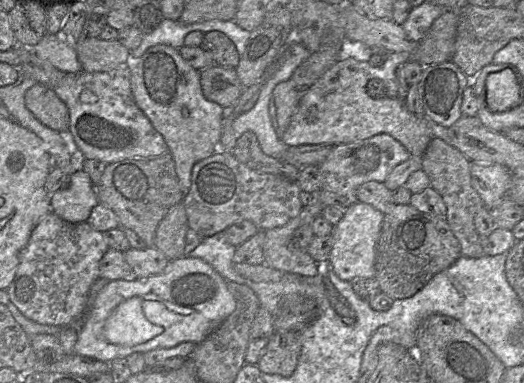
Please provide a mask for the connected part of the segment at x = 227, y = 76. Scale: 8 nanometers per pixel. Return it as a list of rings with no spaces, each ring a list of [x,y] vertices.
[[[212,65],[199,73],[204,97],[224,109],[234,107],[245,90],[235,69]]]

